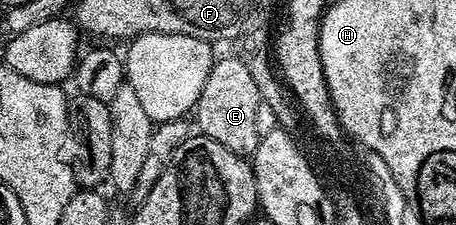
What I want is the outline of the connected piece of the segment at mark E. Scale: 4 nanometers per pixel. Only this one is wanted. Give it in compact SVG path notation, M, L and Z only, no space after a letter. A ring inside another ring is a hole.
M227 55L221 61L220 58L213 60L210 75L206 75L206 87L202 87L194 110L195 128L203 136L214 139L214 143L230 147L230 151L240 157L251 158L260 142L256 126L259 102L258 86L245 63L233 55Z

